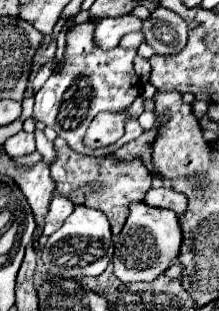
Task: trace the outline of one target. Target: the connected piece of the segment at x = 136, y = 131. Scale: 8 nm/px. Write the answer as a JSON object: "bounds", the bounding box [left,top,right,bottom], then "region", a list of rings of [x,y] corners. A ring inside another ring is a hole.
{"bounds":[33,22,143,156],"region":[[[95,22],[75,24],[71,30],[67,30],[67,46],[65,46],[63,60],[61,60],[59,68],[53,70],[49,80],[41,86],[41,90],[35,94],[33,118],[41,120],[49,128],[53,128],[61,138],[67,140],[67,144],[75,152],[87,154],[87,156],[109,156],[123,144],[127,144],[143,134],[143,128],[135,118],[127,120],[125,136],[111,146],[105,146],[99,150],[85,148],[83,136],[85,136],[87,126],[99,112],[123,110],[139,96],[141,84],[139,84],[139,76],[133,70],[133,60],[137,56],[137,50],[121,48],[121,46],[117,46],[113,50],[103,50],[103,48],[95,46],[93,34],[95,34]]]}

